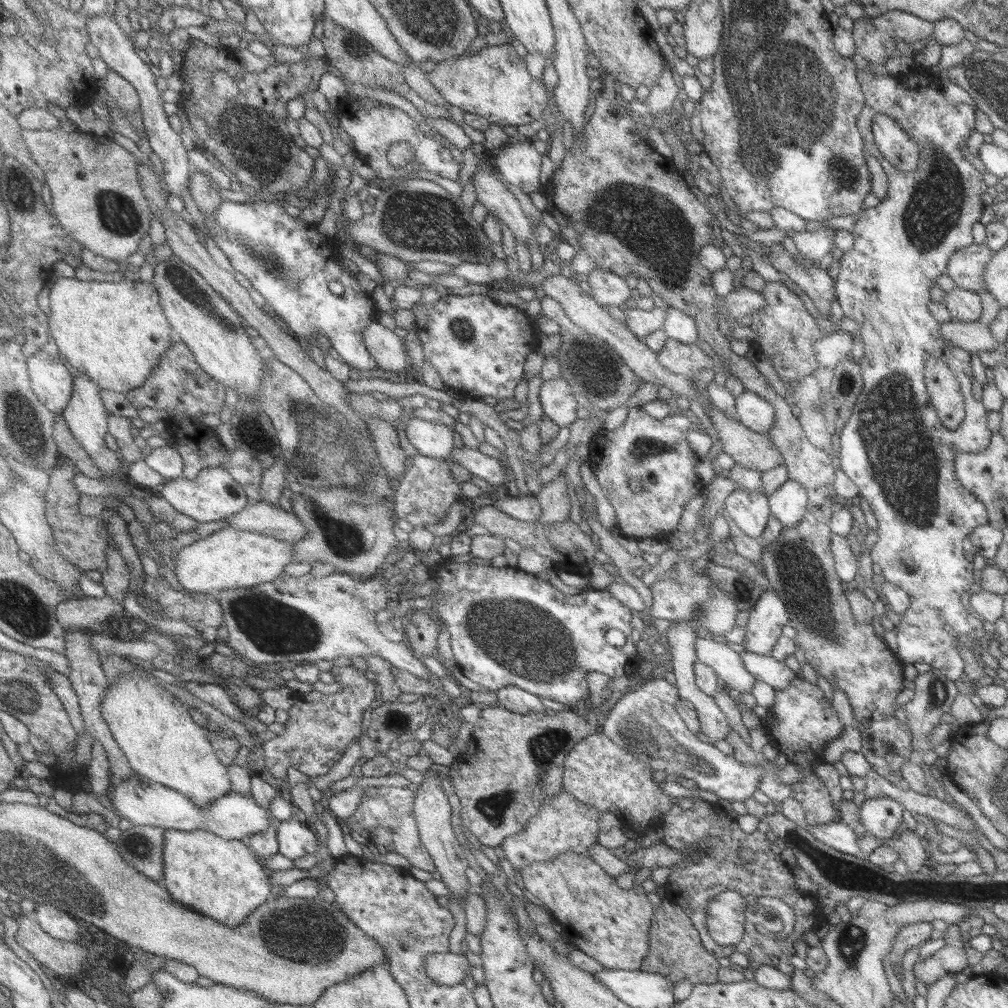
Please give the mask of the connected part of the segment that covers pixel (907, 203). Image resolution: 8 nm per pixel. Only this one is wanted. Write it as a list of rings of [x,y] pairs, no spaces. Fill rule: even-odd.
[[[919,66],[907,75],[879,75],[858,70],[856,77],[864,98],[862,100],[862,109],[856,118],[856,127],[863,140],[865,152],[873,155],[882,166],[882,170],[887,179],[887,194],[885,194],[885,198],[880,200],[875,208],[863,208],[862,211],[857,214],[858,217],[850,232],[852,238],[851,250],[843,252],[843,255],[841,255],[837,263],[839,274],[837,274],[837,278],[835,278],[834,281],[834,292],[835,295],[837,295],[839,306],[843,312],[842,316],[854,320],[855,324],[857,324],[856,335],[859,342],[863,344],[863,356],[861,356],[861,359],[858,361],[860,377],[862,378],[862,389],[853,403],[853,408],[847,418],[847,423],[841,427],[838,434],[836,468],[841,469],[845,473],[845,476],[849,478],[849,481],[855,484],[858,491],[857,496],[867,502],[871,509],[871,514],[873,514],[877,521],[877,541],[869,550],[869,558],[872,560],[873,564],[877,564],[877,566],[881,568],[881,578],[885,578],[889,584],[898,586],[902,591],[904,590],[909,599],[908,608],[899,615],[899,625],[893,629],[896,632],[897,641],[897,652],[894,654],[900,659],[902,664],[923,662],[923,664],[930,666],[931,670],[941,671],[941,674],[943,674],[949,682],[955,683],[955,680],[959,680],[961,674],[964,672],[964,662],[961,657],[959,657],[957,647],[963,645],[961,642],[957,641],[956,637],[959,634],[963,634],[963,636],[968,636],[971,642],[974,643],[984,634],[981,625],[982,621],[972,613],[965,602],[967,593],[974,590],[975,586],[973,584],[972,563],[966,559],[966,554],[961,548],[961,542],[963,542],[963,538],[968,536],[971,530],[975,529],[976,526],[987,524],[987,515],[983,504],[981,504],[975,496],[965,491],[961,485],[959,485],[959,482],[957,482],[954,475],[953,459],[954,455],[960,452],[974,453],[978,450],[983,450],[987,446],[992,432],[989,432],[986,423],[985,407],[978,400],[973,399],[971,395],[972,370],[969,365],[970,355],[956,347],[947,345],[947,343],[941,340],[939,330],[937,330],[938,322],[930,315],[928,302],[929,289],[936,286],[936,279],[940,275],[945,274],[945,266],[949,256],[961,248],[973,244],[971,225],[978,222],[981,217],[981,210],[984,208],[984,204],[981,201],[981,194],[984,193],[983,188],[981,188],[981,186],[983,186],[981,173],[961,155],[961,148],[966,146],[966,140],[969,138],[969,134],[974,131],[973,114],[975,108],[972,104],[968,105],[964,102],[950,103],[943,96],[942,90],[939,88],[939,78]],[[875,114],[886,114],[889,116],[893,122],[896,122],[903,129],[903,132],[908,133],[909,138],[915,143],[916,149],[918,150],[918,165],[913,170],[907,172],[897,170],[897,168],[891,166],[891,164],[881,156],[871,136],[870,124]],[[927,354],[935,359],[939,359],[939,361],[943,361],[957,381],[959,394],[962,396],[964,406],[964,417],[962,418],[961,424],[959,424],[955,430],[946,430],[939,424],[938,416],[935,414],[934,408],[928,401],[923,374],[923,362]]]

